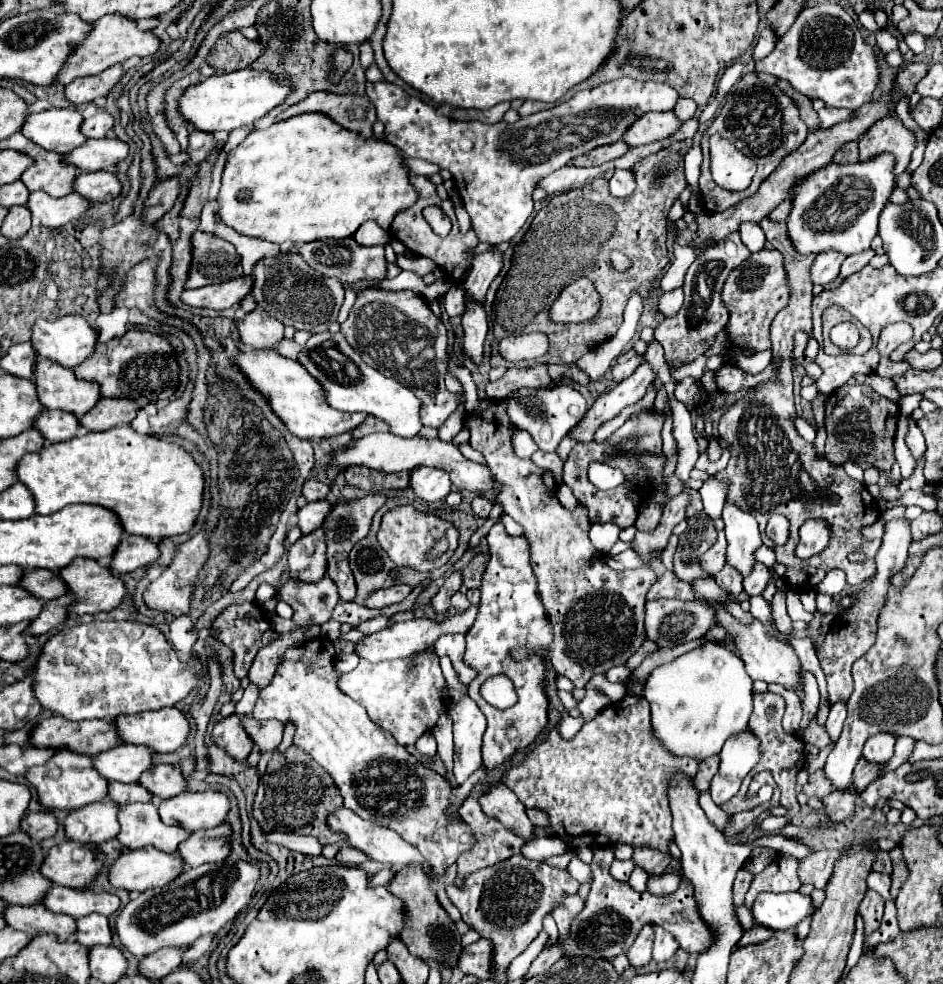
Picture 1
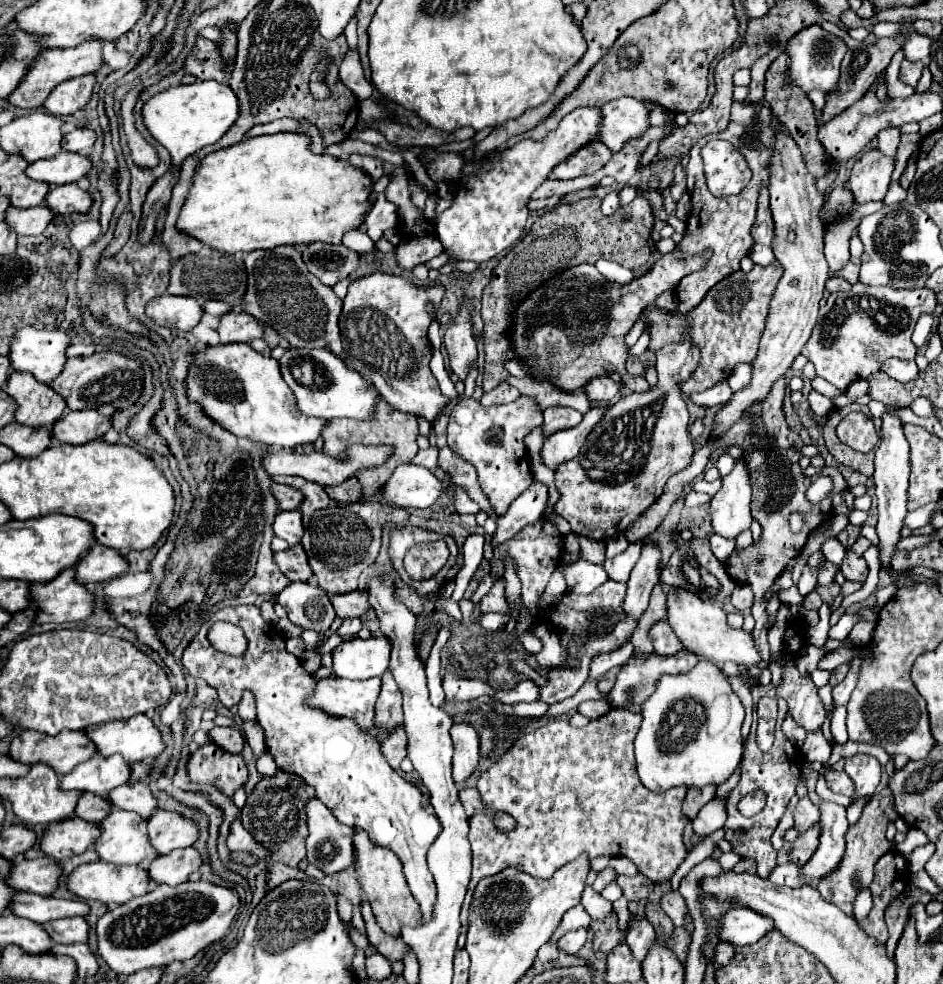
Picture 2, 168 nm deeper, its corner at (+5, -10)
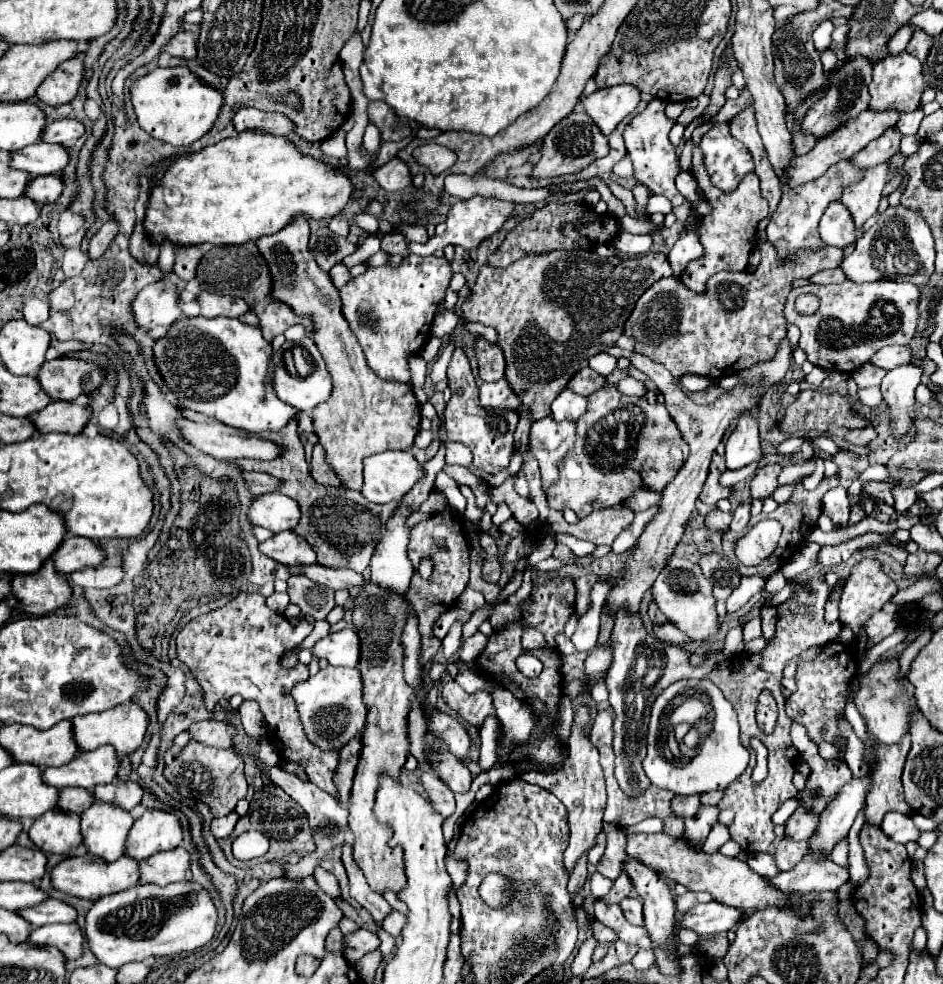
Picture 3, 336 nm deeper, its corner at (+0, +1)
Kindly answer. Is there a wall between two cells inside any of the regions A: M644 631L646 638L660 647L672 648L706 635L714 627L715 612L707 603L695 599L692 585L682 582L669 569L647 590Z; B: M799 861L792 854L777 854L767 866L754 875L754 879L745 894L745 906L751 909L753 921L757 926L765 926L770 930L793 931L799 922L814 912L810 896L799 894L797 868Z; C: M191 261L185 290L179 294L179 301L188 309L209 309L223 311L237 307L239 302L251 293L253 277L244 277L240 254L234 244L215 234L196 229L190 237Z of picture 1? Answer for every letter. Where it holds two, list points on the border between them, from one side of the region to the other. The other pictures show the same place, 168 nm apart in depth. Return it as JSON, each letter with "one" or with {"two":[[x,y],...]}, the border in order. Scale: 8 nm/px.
{"A":{"two":[[694,600],[659,598],[647,601]]},"B":{"two":[[798,891],[762,891],[751,904],[751,908]]},"C":{"two":[[243,276],[216,284],[185,289]]}}

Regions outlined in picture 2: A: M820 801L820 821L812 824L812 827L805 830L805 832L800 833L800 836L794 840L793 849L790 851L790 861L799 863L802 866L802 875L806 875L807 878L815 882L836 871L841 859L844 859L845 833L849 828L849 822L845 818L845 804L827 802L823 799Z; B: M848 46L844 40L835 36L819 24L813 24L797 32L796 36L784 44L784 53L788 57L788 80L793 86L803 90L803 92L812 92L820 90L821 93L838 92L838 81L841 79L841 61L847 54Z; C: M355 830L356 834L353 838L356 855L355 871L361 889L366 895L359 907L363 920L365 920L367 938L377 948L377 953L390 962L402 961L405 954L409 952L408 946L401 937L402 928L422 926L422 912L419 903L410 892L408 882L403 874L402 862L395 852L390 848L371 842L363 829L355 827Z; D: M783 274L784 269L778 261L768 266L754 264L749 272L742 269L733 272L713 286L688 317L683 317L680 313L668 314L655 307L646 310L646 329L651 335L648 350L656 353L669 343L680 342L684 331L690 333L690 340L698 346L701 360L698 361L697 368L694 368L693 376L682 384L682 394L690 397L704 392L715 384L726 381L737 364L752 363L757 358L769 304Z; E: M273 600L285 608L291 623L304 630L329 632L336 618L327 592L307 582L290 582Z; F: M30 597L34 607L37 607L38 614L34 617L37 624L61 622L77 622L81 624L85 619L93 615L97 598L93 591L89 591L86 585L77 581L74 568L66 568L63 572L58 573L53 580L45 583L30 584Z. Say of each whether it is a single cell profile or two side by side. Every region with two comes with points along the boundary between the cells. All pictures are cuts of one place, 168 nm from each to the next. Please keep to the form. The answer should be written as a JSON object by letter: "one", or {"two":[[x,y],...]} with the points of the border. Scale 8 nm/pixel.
{"A":{"two":[[820,821],[820,835],[816,850],[802,867]]},"B":"one","C":{"two":[[365,897],[376,923],[384,931],[400,937]]},"D":"one","E":"one","F":"one"}

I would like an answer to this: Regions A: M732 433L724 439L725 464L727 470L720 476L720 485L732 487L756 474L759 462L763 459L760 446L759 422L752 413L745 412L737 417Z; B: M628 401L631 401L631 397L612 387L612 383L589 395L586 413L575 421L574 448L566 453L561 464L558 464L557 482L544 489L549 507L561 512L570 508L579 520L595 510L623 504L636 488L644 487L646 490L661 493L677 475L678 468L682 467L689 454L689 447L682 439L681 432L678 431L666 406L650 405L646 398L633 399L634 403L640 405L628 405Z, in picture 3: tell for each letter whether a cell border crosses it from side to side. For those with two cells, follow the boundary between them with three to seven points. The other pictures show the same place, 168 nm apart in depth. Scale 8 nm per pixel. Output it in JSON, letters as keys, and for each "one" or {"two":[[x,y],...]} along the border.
{"A":{"two":[[758,462],[750,462],[738,469],[727,469]]},"B":"one"}

